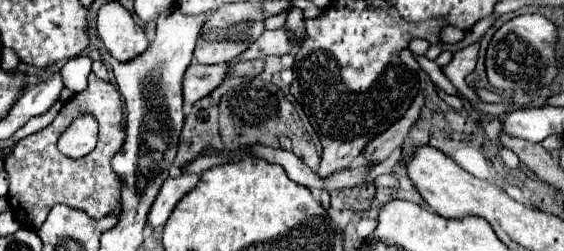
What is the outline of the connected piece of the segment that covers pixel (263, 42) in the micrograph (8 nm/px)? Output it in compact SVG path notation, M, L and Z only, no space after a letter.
M278 29L278 31L264 31L262 37L258 41L254 41L240 57L238 61L252 61L252 59L260 59L260 57L268 57L268 55L284 55L288 53L292 47L296 45L294 39L288 37L286 29Z

